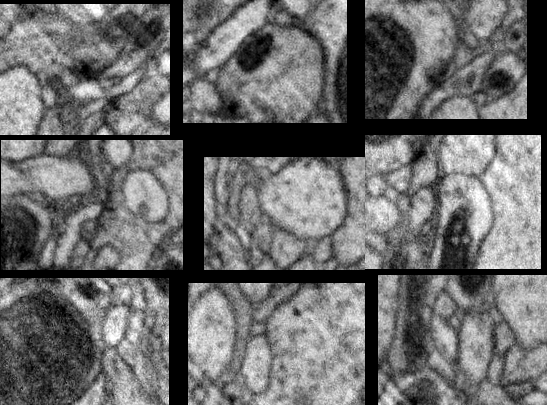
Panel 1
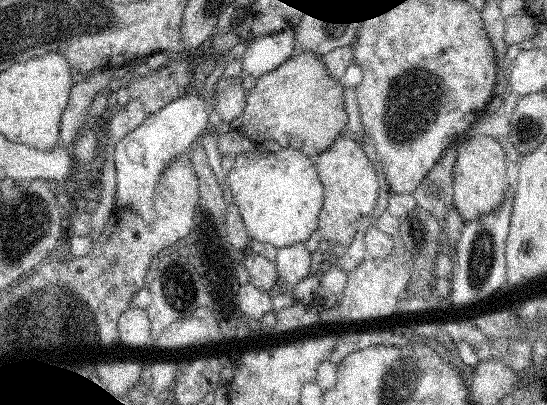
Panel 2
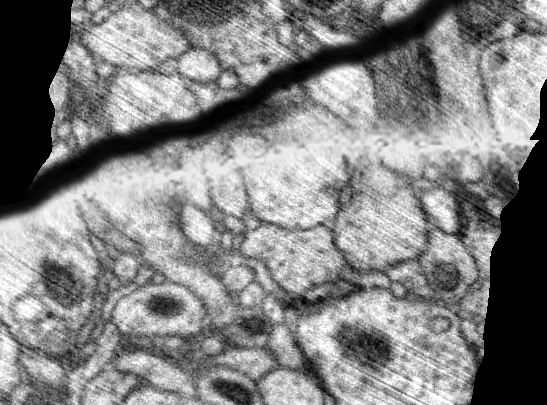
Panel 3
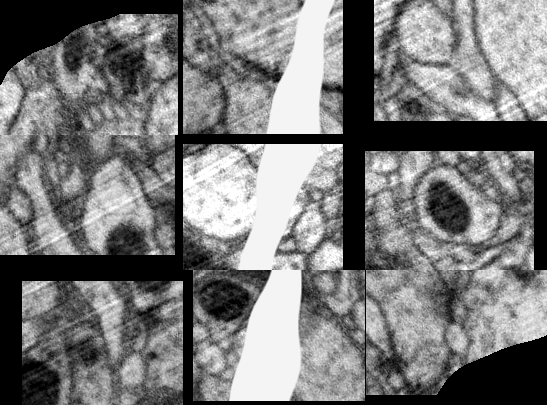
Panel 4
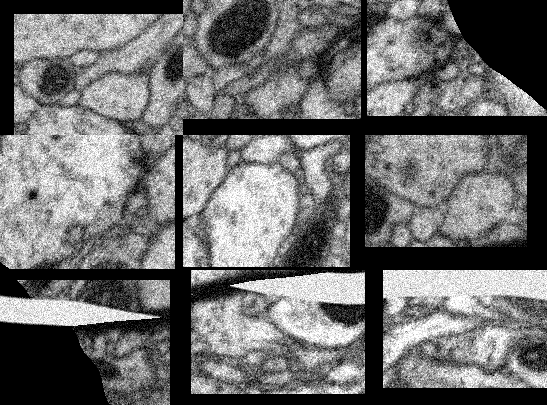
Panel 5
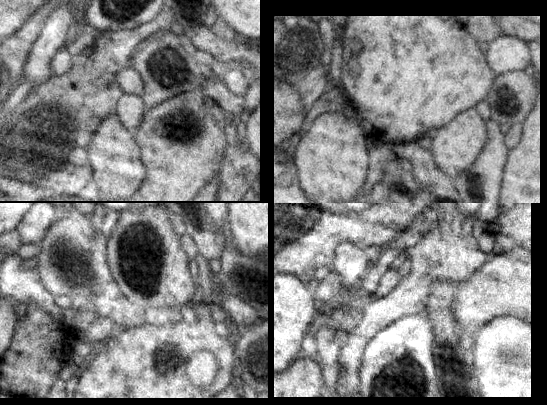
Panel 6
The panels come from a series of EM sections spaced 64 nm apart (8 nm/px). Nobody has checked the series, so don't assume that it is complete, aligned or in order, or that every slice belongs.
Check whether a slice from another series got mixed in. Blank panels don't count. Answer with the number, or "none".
none

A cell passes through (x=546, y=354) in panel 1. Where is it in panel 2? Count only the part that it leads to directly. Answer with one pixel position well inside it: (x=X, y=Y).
(x=490, y=383)

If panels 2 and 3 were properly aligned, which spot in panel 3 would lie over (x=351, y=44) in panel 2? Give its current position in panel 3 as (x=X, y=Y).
(x=430, y=292)

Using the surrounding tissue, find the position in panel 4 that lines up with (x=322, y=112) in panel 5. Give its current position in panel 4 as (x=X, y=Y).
(x=329, y=268)

